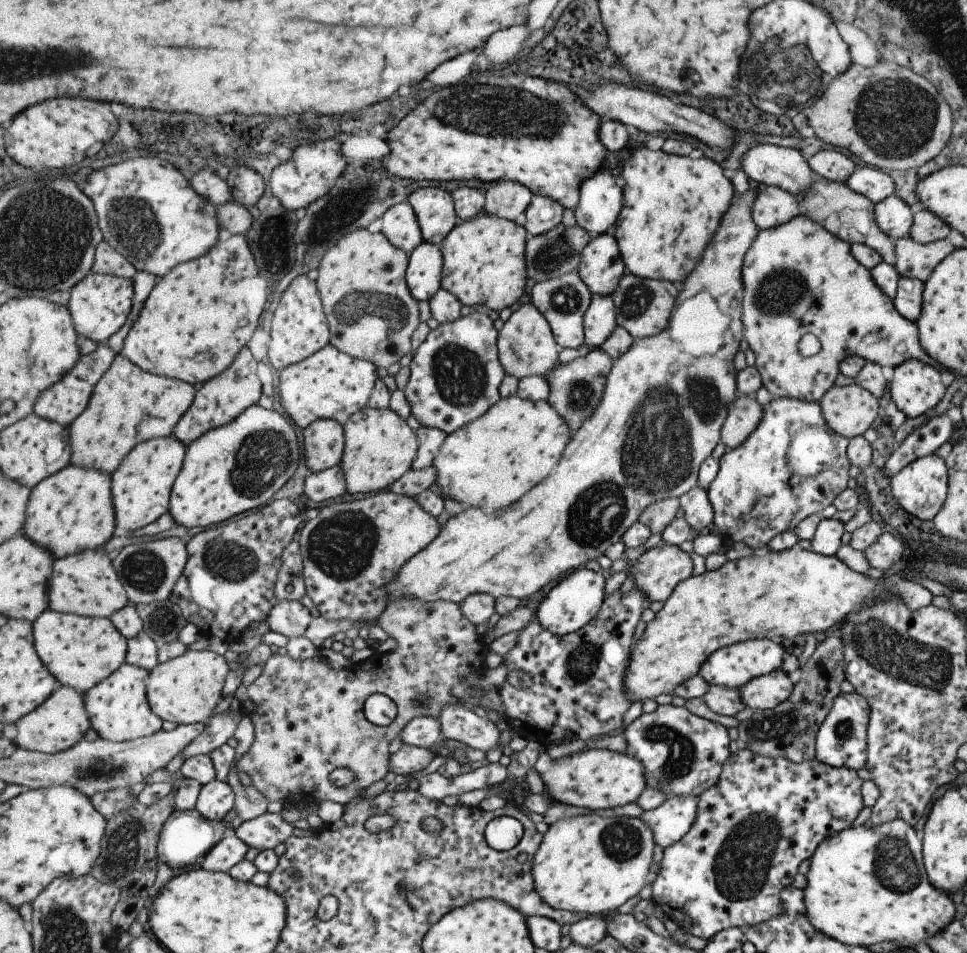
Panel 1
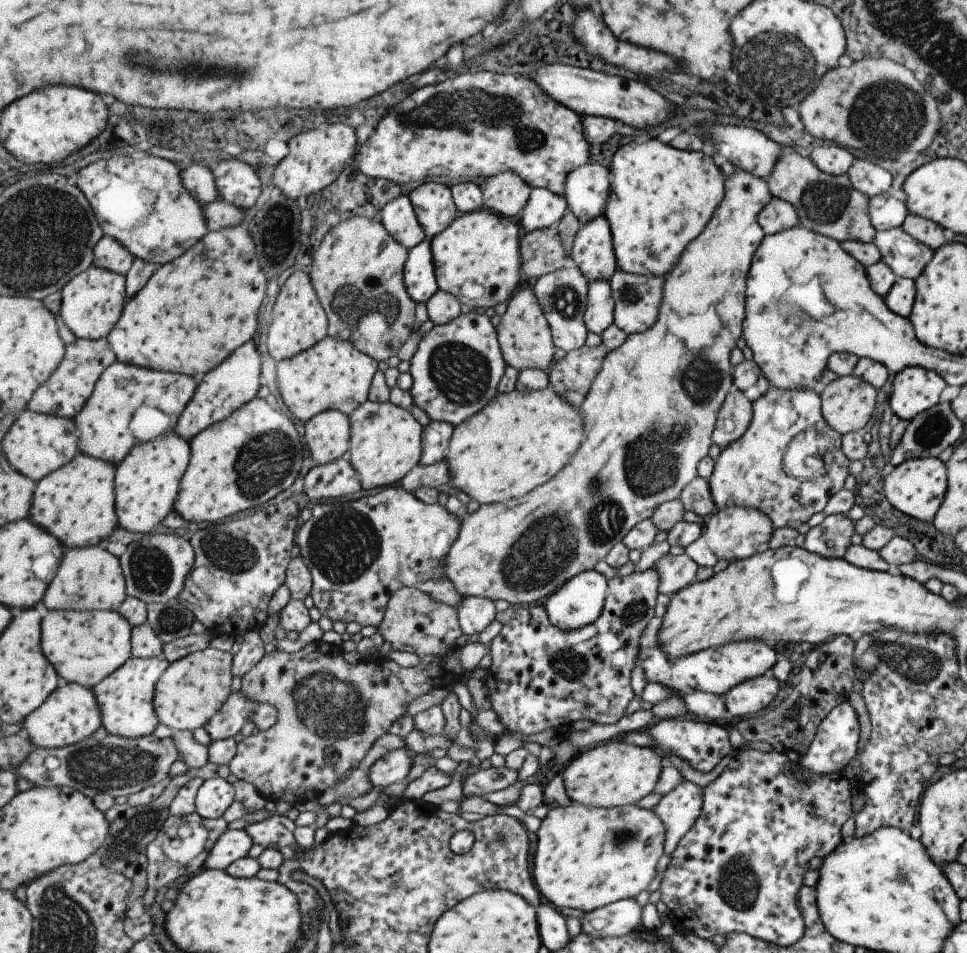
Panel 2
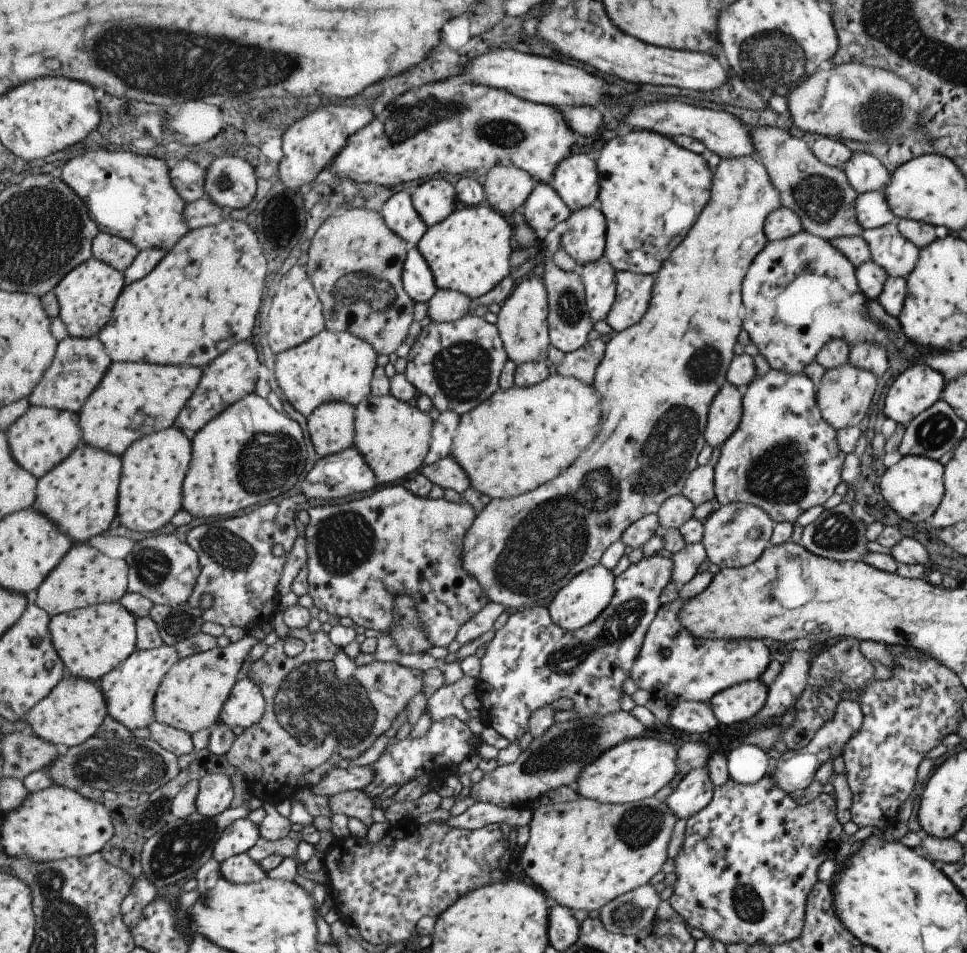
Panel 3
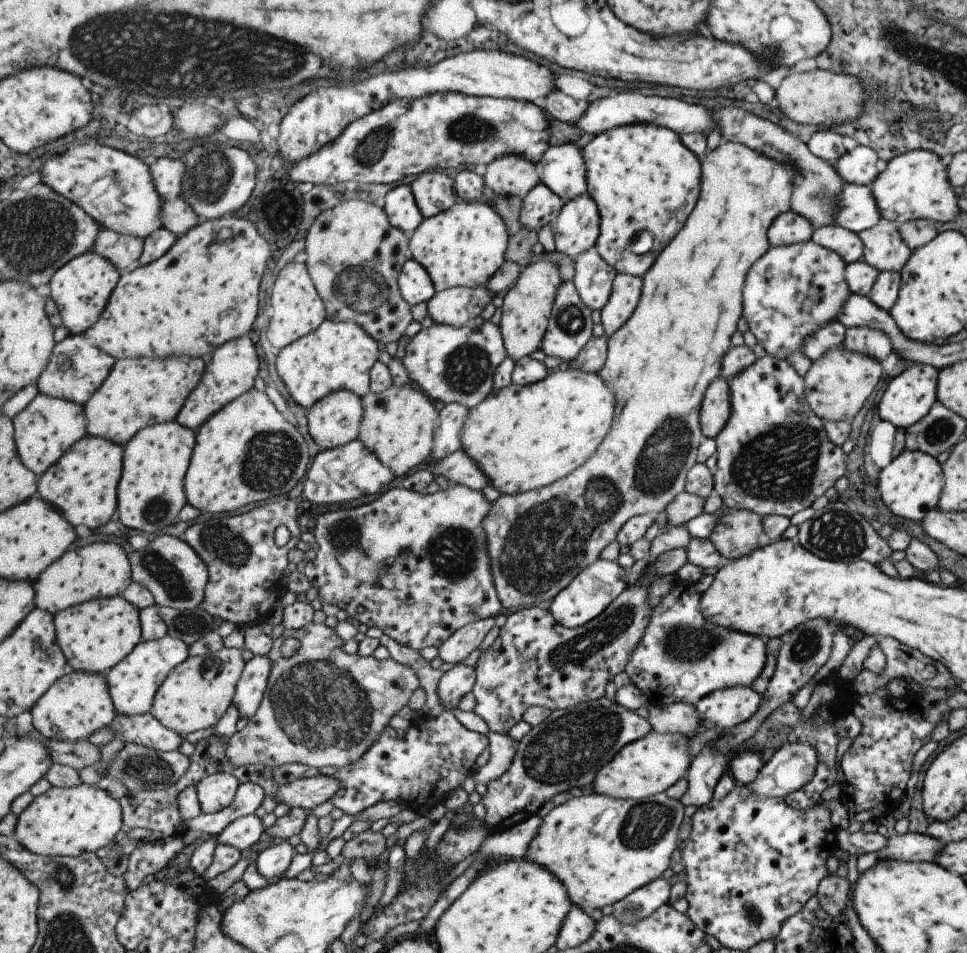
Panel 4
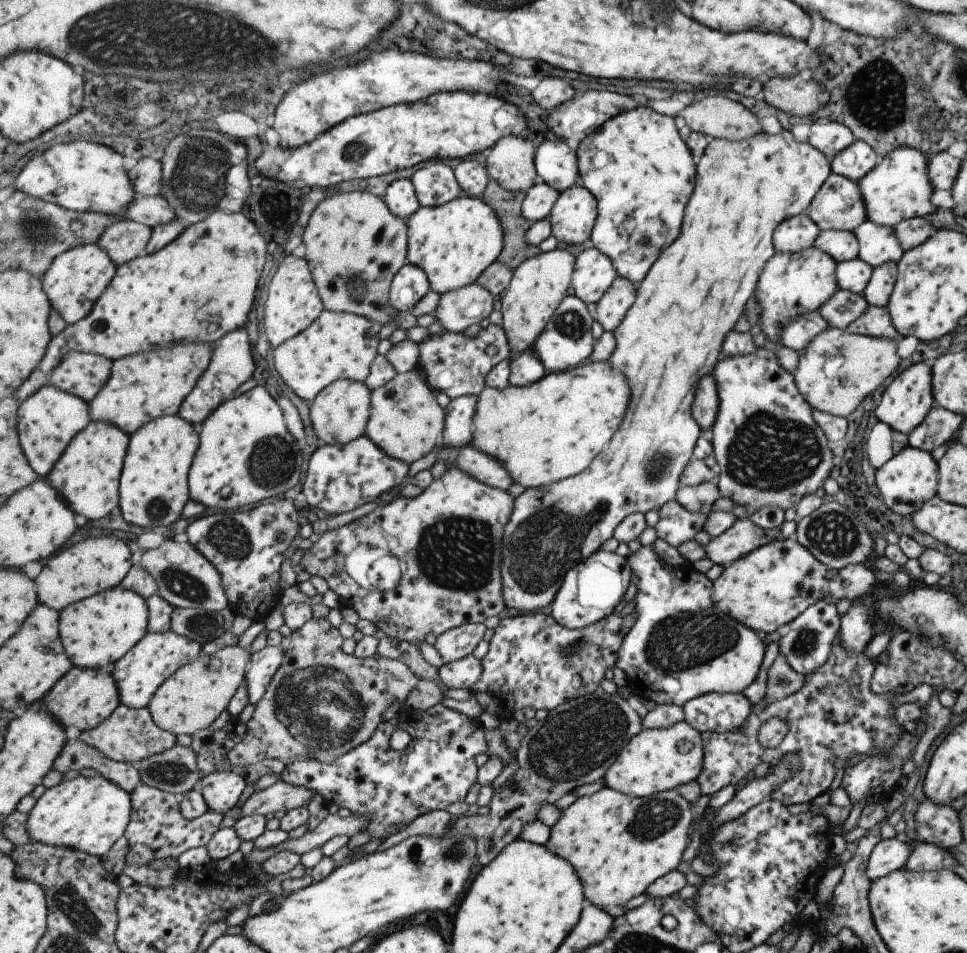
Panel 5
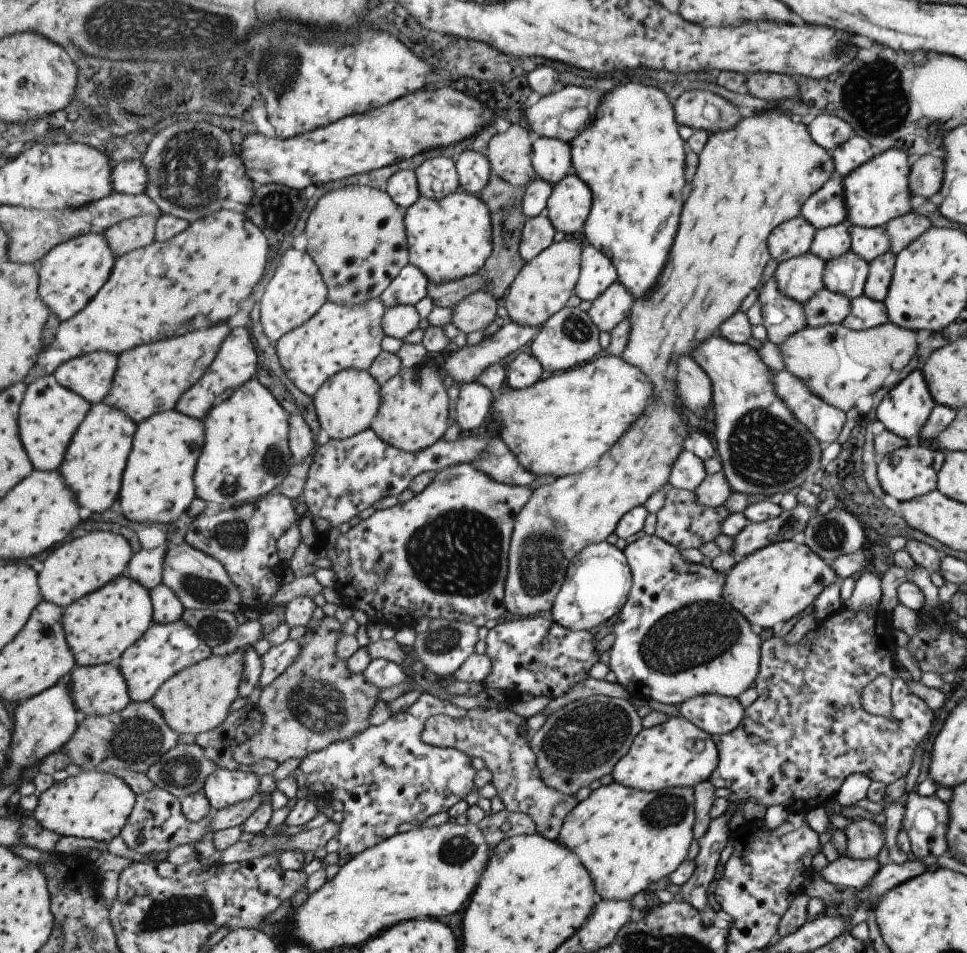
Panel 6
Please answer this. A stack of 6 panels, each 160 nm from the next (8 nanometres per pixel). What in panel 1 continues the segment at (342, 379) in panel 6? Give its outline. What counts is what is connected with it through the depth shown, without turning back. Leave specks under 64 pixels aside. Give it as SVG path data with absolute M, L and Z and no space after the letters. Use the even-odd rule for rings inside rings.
M320 419L304 429L305 457L313 473L338 466L345 454L345 428L340 421Z

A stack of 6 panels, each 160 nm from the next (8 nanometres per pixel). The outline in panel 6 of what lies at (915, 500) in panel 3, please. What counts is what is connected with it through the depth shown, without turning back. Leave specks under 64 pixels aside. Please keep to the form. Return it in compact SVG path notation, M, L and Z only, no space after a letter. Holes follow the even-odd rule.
M917 444L905 445L887 453L876 463L876 477L881 490L893 498L895 504L936 490L936 473L931 465L933 450Z

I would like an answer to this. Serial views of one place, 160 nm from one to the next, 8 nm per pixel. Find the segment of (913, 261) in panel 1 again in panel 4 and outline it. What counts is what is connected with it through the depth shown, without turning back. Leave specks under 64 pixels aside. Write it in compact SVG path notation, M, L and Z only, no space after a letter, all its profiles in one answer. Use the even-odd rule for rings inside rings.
M883 218L857 236L862 242L862 260L877 272L899 273L911 254L910 248L901 240L898 224Z

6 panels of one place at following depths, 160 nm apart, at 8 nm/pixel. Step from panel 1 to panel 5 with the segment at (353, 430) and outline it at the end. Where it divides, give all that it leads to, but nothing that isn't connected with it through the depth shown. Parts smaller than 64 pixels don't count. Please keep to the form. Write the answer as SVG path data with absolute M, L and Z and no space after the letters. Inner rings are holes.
M419 368L398 375L385 386L372 391L372 416L366 435L397 460L413 464L431 454L443 436L447 412L439 406L435 392Z

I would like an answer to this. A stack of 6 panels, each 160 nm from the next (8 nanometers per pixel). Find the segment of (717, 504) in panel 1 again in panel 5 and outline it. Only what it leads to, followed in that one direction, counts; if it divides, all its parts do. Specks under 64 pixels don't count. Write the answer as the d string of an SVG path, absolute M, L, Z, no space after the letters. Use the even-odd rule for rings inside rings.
M766 345L748 355L721 357L712 370L711 375L715 377L716 384L719 386L719 410L716 412L715 423L712 424L710 443L712 444L716 466L719 468L715 474L714 483L720 496L729 498L731 502L739 506L745 506L751 513L759 510L761 507L777 507L784 512L787 508L795 507L803 496L813 494L819 486L822 486L823 482L827 480L831 468L833 468L834 458L831 454L830 444L827 442L823 431L812 419L812 408L803 400L801 393L797 390L794 376L779 366L775 349Z

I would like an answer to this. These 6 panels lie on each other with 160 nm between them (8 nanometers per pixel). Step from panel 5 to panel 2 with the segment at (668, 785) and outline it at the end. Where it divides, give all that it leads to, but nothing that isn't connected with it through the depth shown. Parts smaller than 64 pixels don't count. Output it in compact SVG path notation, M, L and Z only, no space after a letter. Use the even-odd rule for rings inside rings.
M616 739L579 754L562 773L571 801L591 807L617 807L637 804L655 792L664 765L654 749Z

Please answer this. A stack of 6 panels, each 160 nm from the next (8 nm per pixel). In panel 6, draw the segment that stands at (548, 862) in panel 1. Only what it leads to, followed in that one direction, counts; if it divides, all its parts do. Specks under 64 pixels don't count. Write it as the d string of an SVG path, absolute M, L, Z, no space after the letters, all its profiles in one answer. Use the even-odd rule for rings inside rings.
M612 782L579 802L565 819L558 840L579 854L603 899L629 901L684 862L693 840L693 820L689 788L647 792Z

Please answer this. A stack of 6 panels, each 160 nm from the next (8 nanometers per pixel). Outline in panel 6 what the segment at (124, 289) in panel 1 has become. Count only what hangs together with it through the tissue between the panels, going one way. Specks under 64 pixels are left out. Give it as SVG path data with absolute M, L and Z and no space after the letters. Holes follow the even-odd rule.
M89 233L57 245L38 264L41 298L62 321L72 319L108 283L116 257L104 234Z

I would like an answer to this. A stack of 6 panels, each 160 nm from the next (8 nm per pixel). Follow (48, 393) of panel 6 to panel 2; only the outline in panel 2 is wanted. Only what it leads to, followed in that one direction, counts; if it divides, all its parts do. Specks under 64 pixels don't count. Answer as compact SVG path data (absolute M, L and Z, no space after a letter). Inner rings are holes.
M26 409L1 442L9 463L35 482L65 467L80 454L80 436L74 419L35 413Z

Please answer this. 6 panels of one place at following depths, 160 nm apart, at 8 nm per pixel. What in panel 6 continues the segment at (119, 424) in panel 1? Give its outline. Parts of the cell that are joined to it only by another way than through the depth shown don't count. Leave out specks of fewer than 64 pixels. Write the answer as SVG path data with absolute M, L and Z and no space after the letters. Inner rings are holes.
M217 326L211 330L191 332L181 338L158 340L155 344L125 351L119 356L112 392L103 403L129 414L129 418L138 425L153 415L175 409L183 394L199 382L212 366L227 334L229 326Z

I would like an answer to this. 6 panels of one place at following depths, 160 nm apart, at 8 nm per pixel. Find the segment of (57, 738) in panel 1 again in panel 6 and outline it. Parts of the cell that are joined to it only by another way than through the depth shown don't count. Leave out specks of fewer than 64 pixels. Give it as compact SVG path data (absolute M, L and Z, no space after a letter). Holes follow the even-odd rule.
M116 663L75 666L68 683L76 707L89 717L123 711L132 702L128 682Z

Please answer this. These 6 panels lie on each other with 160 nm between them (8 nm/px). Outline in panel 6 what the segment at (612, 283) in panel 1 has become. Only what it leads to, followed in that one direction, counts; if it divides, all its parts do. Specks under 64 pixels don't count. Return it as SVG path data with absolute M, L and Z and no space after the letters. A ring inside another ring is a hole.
M575 172L554 186L548 202L548 215L558 232L583 232L593 208L592 188Z

